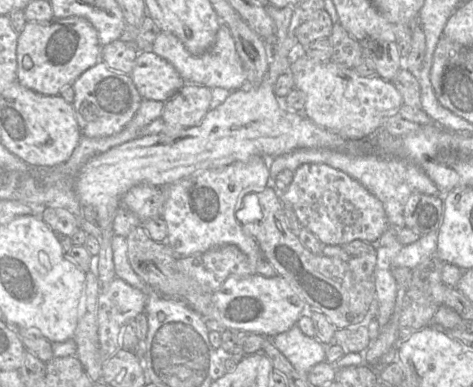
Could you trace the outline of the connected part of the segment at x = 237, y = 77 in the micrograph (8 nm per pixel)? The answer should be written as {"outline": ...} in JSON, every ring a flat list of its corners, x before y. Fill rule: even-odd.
{"outline":[[225,23,220,24,213,45,200,55,188,52,178,37,166,31,158,34,151,50,170,62,184,79,185,84,203,85,210,89,221,87,231,92,244,88,247,84,246,72,237,53,231,31]]}

